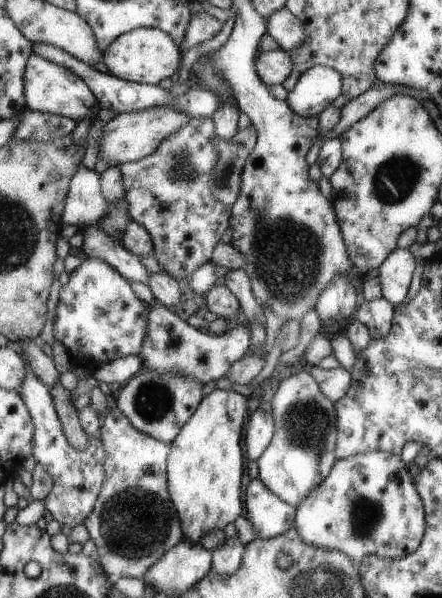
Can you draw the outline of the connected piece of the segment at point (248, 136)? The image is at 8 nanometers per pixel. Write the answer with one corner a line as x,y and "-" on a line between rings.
250,123
244,128
237,128
232,139
223,139
216,133
211,138
216,158
209,171
208,186
213,199
219,203
230,206
235,201
240,188
240,171
256,137
256,129

